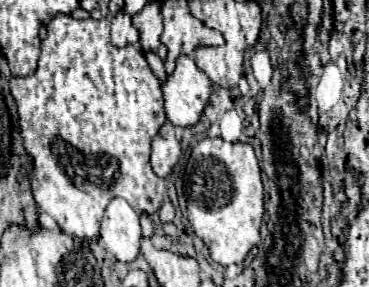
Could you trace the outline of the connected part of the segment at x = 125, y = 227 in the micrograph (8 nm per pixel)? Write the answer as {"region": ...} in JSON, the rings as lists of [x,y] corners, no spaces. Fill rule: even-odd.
{"region":[[[114,198],[102,218],[102,242],[120,262],[132,262],[140,252],[140,220],[126,200]]]}

